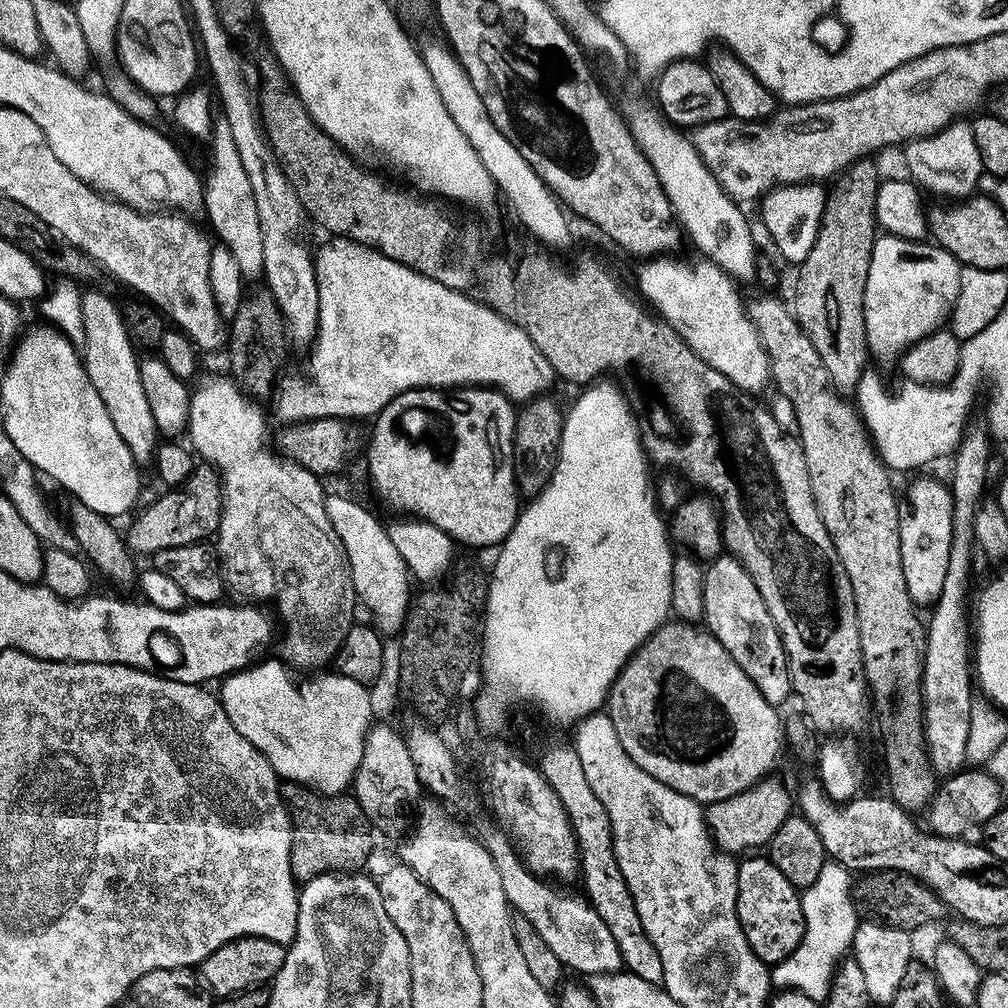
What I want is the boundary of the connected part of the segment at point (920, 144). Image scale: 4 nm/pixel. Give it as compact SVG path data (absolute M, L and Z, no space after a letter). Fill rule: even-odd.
M958 120L932 136L917 137L904 147L904 160L910 173L909 177L917 187L948 200L962 200L973 195L984 176L984 163L974 140L973 130L969 123Z

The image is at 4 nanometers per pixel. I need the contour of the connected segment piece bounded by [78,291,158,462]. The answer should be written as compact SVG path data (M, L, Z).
M85 291L81 295L81 318L78 324L80 328L84 327L82 359L94 390L98 390L110 414L110 422L114 422L114 430L118 430L122 442L126 442L133 459L143 462L147 456L149 459L156 455L158 429L150 402L142 390L137 349L128 336L120 310L121 305L115 304L104 292Z

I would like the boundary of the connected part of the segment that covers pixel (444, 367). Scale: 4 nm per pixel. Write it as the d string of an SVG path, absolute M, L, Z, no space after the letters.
M332 236L321 246L315 249L314 263L316 277L318 278L318 322L316 323L316 335L311 345L312 358L308 366L308 378L304 384L298 376L288 376L284 381L279 381L275 389L276 416L285 425L303 422L305 420L321 420L324 416L337 418L356 418L352 416L375 417L390 401L398 396L403 396L413 390L456 390L461 386L487 386L502 392L513 402L527 402L535 397L545 395L552 383L557 383L558 377L555 369L545 356L541 356L534 342L518 325L512 324L506 318L502 318L487 304L473 298L465 292L458 292L453 288L442 286L440 282L429 276L423 276L415 272L410 266L390 258L386 254L368 247L367 244L359 244L357 240L347 240L344 236Z

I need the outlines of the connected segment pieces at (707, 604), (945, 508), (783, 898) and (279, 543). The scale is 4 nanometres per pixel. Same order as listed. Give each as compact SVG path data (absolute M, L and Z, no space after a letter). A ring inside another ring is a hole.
M721 554L704 568L702 602L702 620L707 631L725 647L726 653L746 672L766 701L782 705L787 696L793 695L786 650L774 626L774 618L770 618L770 610L766 610L766 602L762 602L762 594L758 594L758 586L754 586L754 578L746 574L735 556Z
M916 480L908 488L908 504L900 504L900 549L902 550L902 575L906 577L906 590L910 594L913 604L917 606L935 605L942 594L942 586L946 586L946 570L950 566L950 546L952 545L952 490L947 483L939 484L936 480Z
M760 854L744 858L749 860L741 859L736 869L736 913L754 954L758 954L763 964L775 966L783 962L804 937L801 893L767 855L756 855Z
M231 379L212 380L191 393L191 411L186 421L187 435L192 435L201 454L210 463L228 468L222 479L223 500L218 529L220 556L224 559L223 583L238 595L245 596L245 601L273 600L284 619L285 630L300 643L298 645L316 652L324 666L335 657L344 636L357 619L358 597L352 584L352 569L333 533L323 523L320 525L300 504L300 498L319 492L319 477L281 458L269 445L269 449L264 445L264 420L247 398Z

